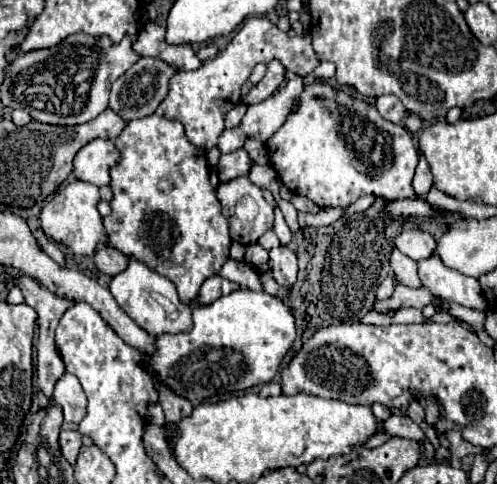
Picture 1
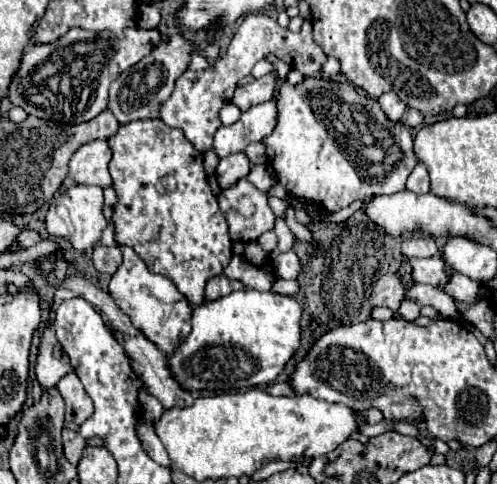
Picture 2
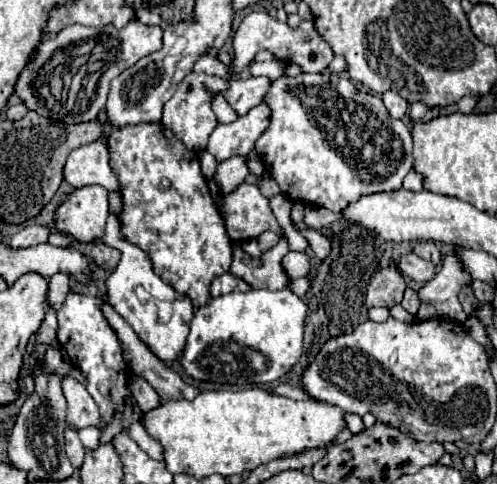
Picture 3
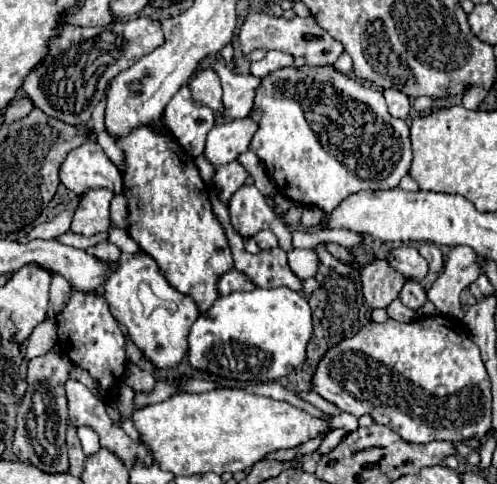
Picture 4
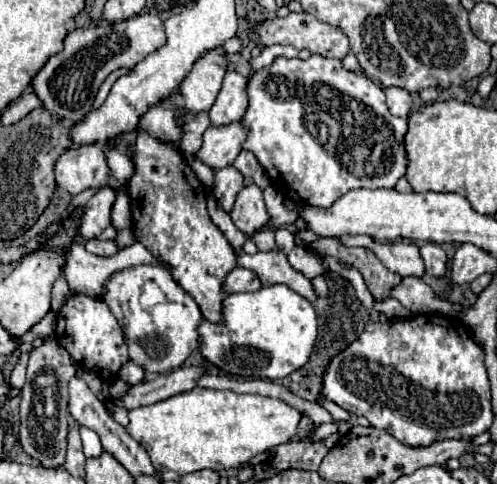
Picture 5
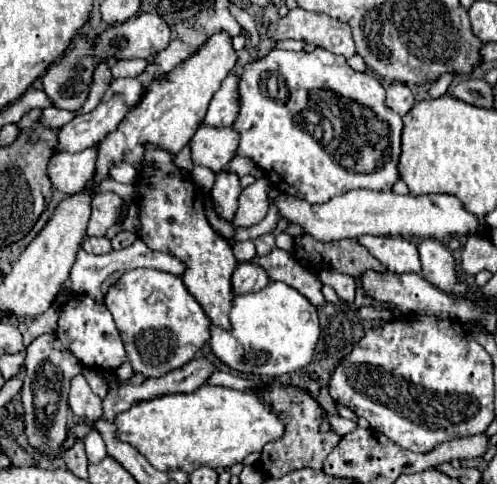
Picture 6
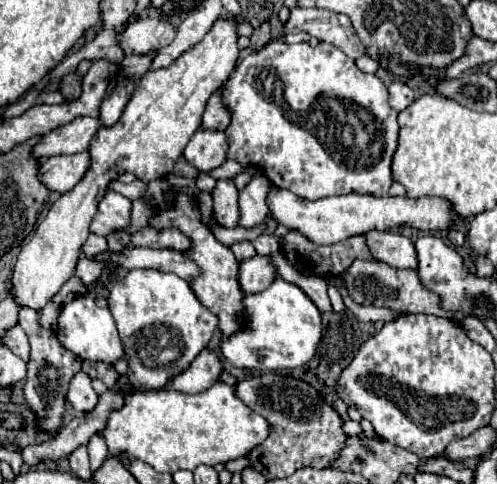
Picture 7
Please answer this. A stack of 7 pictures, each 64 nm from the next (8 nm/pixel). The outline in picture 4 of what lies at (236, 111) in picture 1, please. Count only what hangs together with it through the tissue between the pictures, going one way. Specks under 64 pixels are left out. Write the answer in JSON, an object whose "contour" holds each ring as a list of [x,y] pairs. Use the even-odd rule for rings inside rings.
{"contour":[[[200,68],[194,72],[194,78],[190,80],[190,92],[196,104],[208,106],[212,110],[222,110],[222,86],[212,68]]]}

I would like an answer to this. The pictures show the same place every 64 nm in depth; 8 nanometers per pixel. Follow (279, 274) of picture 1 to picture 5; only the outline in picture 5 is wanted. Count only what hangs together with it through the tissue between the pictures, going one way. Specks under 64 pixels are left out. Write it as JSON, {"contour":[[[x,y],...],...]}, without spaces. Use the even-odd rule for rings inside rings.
{"contour":[[[296,246],[290,254],[288,254],[288,262],[300,270],[304,276],[314,278],[314,276],[322,276],[324,274],[324,266],[320,262],[320,258],[316,258],[312,252],[304,250],[302,246]]]}

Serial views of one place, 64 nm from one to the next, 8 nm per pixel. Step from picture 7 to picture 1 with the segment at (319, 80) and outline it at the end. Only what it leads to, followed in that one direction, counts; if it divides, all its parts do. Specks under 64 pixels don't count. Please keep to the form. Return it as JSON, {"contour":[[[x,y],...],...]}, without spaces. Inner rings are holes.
{"contour":[[[312,82],[304,86],[304,92],[294,102],[296,110],[292,110],[280,130],[266,142],[270,152],[270,164],[278,172],[280,182],[292,192],[310,198],[320,208],[346,208],[356,202],[360,196],[374,194],[386,200],[408,198],[414,194],[412,178],[414,168],[418,164],[418,150],[410,138],[410,132],[400,126],[384,120],[376,106],[368,98],[356,98],[346,90],[338,90],[338,86]],[[346,142],[372,142],[370,148],[364,148],[362,154],[356,154]]]}

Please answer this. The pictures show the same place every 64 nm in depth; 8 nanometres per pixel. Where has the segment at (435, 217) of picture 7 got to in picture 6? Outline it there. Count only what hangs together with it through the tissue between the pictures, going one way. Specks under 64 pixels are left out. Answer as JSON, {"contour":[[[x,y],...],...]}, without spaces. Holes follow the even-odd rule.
{"contour":[[[350,190],[342,196],[334,196],[324,204],[308,204],[306,200],[278,194],[274,206],[280,216],[290,224],[302,226],[302,230],[318,242],[336,242],[342,238],[372,236],[420,236],[420,238],[464,238],[480,230],[480,218],[466,212],[456,196],[448,194],[424,194],[424,196],[398,196],[394,192]]]}

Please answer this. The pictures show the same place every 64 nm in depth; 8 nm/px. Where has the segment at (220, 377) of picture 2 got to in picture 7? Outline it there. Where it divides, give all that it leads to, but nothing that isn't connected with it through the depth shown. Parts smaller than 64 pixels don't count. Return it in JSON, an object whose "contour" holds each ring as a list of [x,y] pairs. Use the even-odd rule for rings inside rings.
{"contour":[[[276,278],[264,292],[248,294],[244,306],[244,330],[220,344],[228,362],[244,370],[272,372],[292,370],[312,360],[322,338],[322,314],[296,284]]]}

